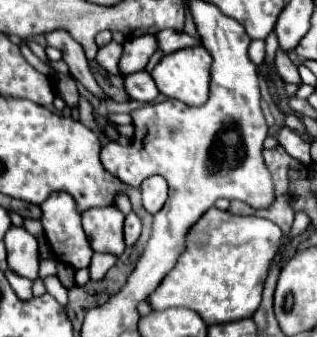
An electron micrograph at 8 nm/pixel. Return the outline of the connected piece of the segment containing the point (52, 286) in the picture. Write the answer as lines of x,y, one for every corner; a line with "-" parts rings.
48,276
48,278
44,278
42,282
44,282
44,286
46,286
46,292
52,294
58,302
62,302
62,304
68,302
68,292
62,288
62,284
60,284
60,280
58,280
56,276

